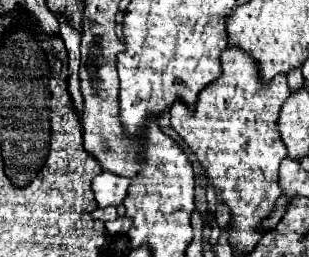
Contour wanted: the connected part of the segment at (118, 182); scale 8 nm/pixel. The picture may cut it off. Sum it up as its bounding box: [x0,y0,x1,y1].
[93,172,127,208]

